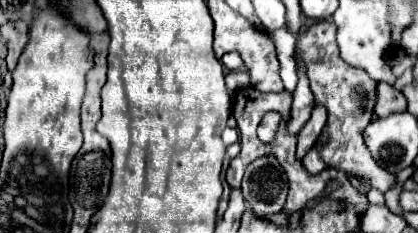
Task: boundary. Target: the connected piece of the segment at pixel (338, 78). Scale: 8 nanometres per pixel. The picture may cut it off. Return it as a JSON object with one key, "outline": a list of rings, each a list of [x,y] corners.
{"outline":[[[319,21],[311,25],[307,31],[303,31],[301,37],[297,39],[297,53],[301,53],[301,59],[307,67],[307,77],[311,81],[315,103],[325,105],[329,113],[325,125],[325,131],[329,131],[329,141],[325,145],[325,159],[329,161],[329,167],[355,175],[371,189],[379,189],[381,193],[387,193],[395,185],[397,177],[373,161],[373,155],[363,141],[363,131],[373,117],[377,83],[363,69],[345,65],[345,61],[341,61],[337,53],[337,43],[331,39],[329,43],[323,43],[323,37],[335,37],[333,23]]]}

